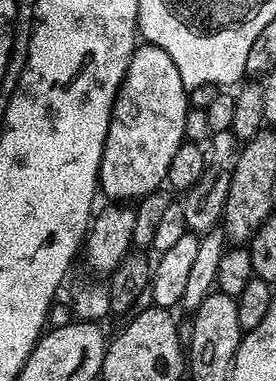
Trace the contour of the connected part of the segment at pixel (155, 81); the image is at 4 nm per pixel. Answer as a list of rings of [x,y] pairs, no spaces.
[[[137,45],[112,105],[98,179],[98,190],[103,197],[105,194],[113,198],[113,203],[128,204],[131,198],[144,198],[167,183],[170,160],[174,160],[174,152],[178,152],[186,138],[184,129],[190,115],[188,94],[178,67],[162,48]]]

